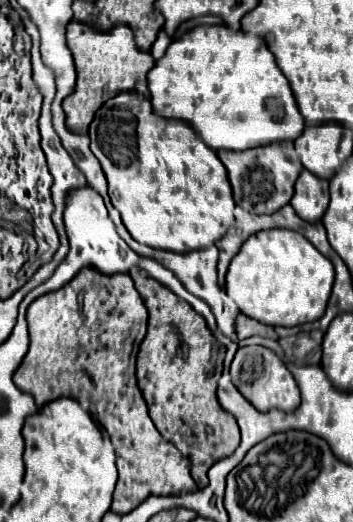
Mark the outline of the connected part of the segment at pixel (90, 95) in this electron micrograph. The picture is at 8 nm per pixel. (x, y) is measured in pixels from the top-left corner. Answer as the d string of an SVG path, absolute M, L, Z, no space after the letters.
M73 20L67 26L67 46L75 58L77 84L73 94L69 94L63 104L73 104L73 112L81 112L77 120L93 120L95 112L117 92L135 90L149 96L147 72L155 66L155 60L149 52L137 48L129 26L121 24L107 32L97 32L95 28Z

